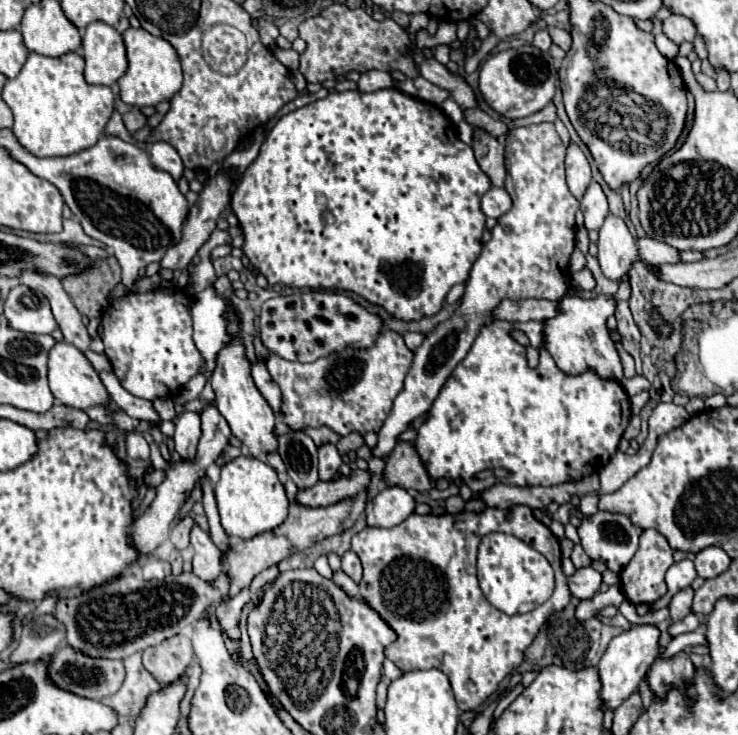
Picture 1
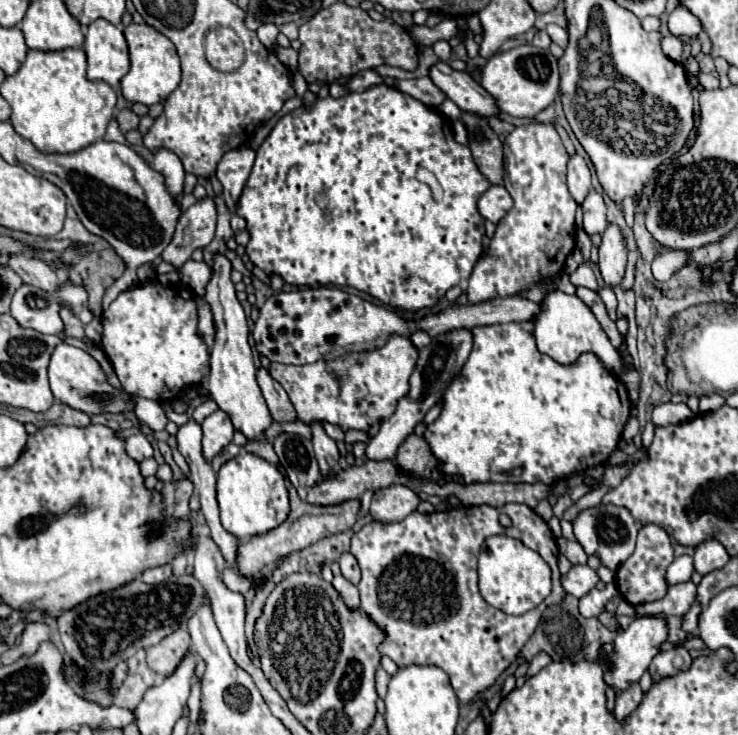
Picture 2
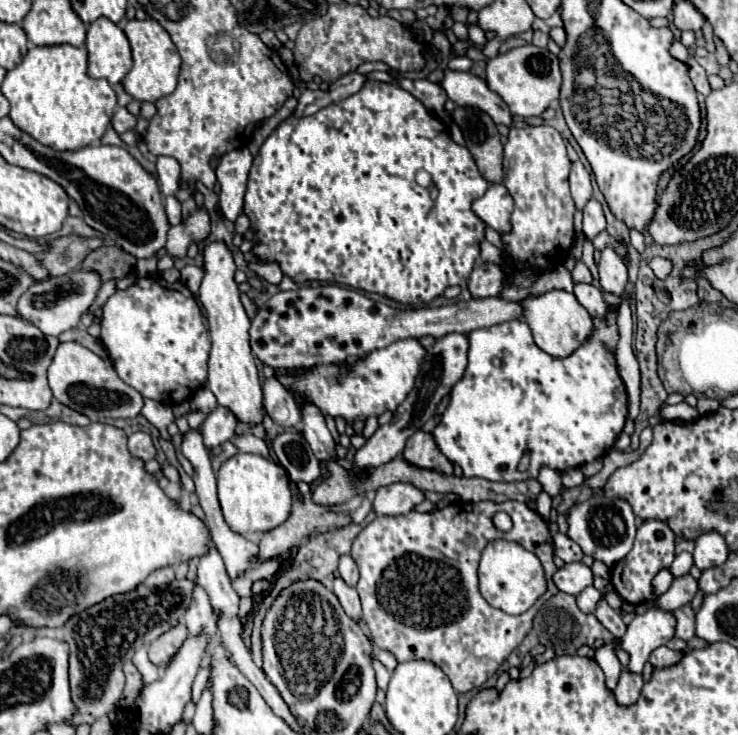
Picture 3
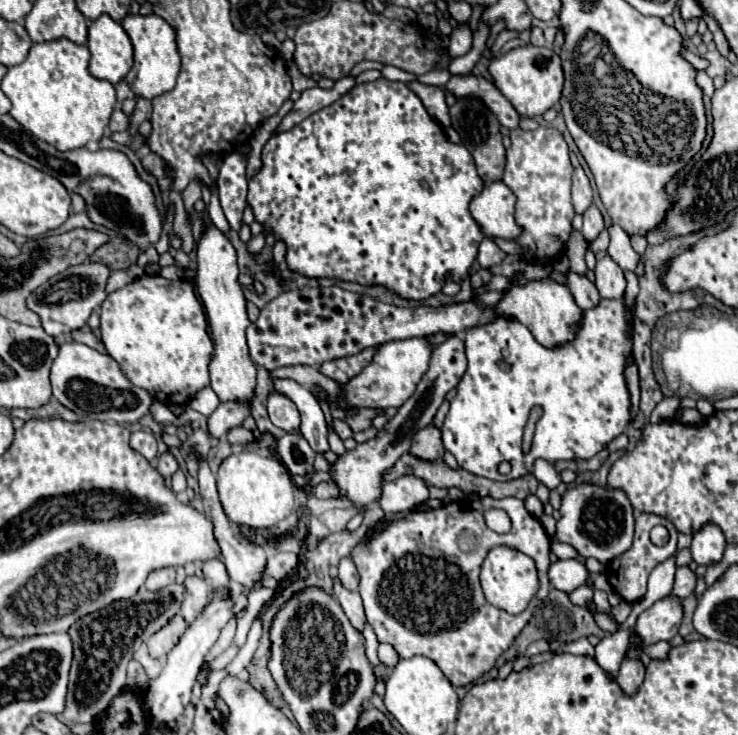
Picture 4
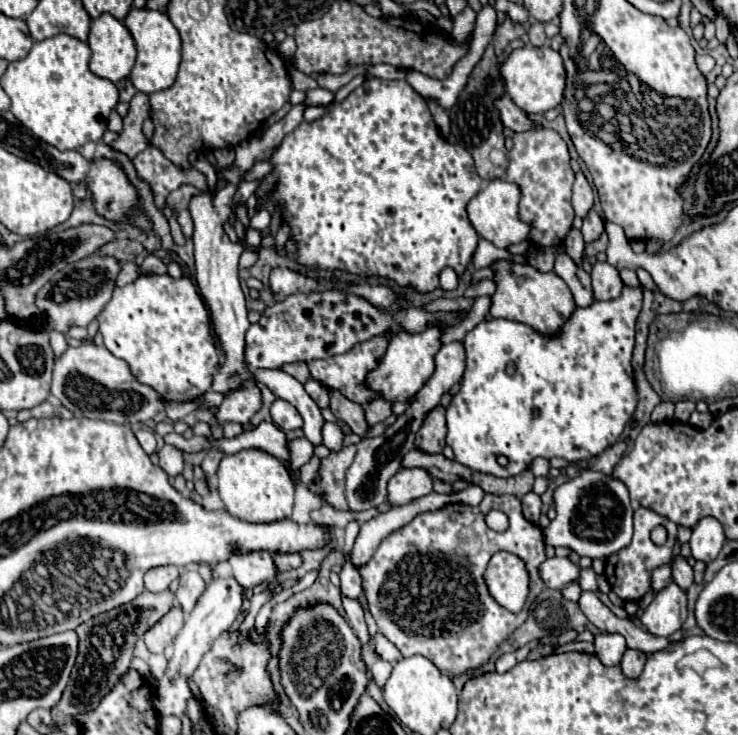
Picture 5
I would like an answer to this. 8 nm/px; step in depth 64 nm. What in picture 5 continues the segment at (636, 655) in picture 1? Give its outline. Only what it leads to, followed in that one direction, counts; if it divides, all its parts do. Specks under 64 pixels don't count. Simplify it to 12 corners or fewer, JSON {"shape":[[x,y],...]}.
{"shape":[[674,580],[640,616],[654,636],[670,636],[688,616],[688,598]]}

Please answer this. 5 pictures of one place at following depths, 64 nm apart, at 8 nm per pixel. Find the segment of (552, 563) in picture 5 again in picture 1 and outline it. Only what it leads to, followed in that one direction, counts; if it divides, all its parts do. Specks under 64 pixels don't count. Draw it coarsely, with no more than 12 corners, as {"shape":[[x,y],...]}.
{"shape":[[592,566],[568,578],[572,596],[584,600],[600,590],[602,576]]}

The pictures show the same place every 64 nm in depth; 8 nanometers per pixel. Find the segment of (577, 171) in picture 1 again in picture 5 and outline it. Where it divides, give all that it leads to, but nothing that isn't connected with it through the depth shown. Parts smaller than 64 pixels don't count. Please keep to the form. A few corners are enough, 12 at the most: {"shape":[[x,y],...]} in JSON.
{"shape":[[576,174],[572,206],[584,218],[594,204],[594,194],[584,178]]}

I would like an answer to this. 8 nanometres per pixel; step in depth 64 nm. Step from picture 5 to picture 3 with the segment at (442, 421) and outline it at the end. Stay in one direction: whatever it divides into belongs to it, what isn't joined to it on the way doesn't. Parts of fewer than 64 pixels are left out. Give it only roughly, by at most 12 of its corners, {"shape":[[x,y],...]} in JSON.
{"shape":[[418,430],[402,456],[420,468],[452,474],[432,432]]}

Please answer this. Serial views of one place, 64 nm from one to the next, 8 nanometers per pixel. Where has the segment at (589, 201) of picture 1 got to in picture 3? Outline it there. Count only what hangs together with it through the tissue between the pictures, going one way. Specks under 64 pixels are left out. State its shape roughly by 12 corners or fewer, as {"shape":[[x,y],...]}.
{"shape":[[598,200],[584,206],[584,236],[594,240],[606,228]]}

